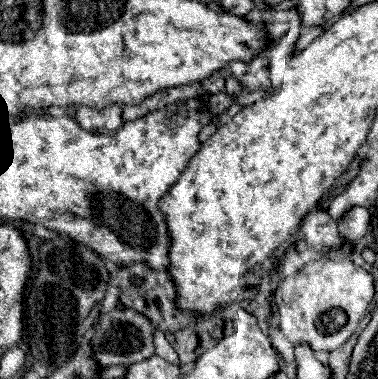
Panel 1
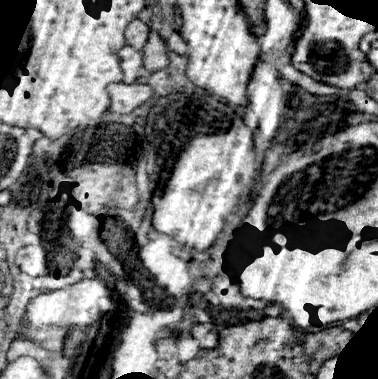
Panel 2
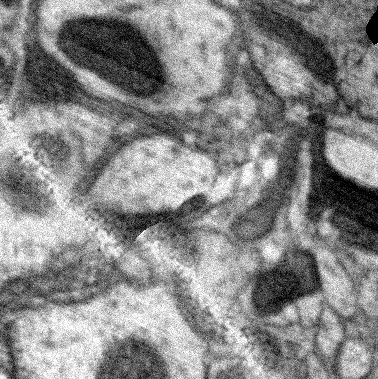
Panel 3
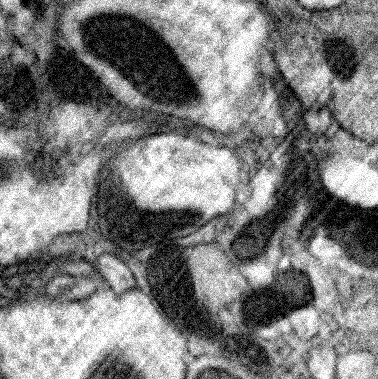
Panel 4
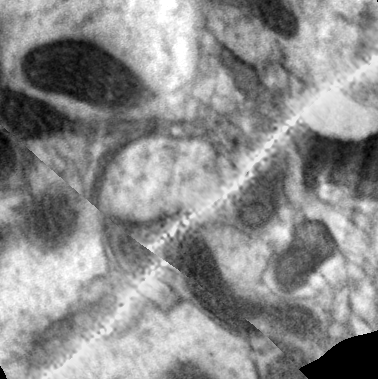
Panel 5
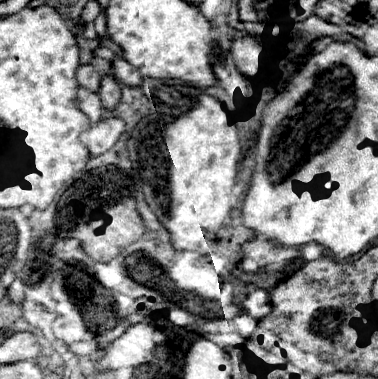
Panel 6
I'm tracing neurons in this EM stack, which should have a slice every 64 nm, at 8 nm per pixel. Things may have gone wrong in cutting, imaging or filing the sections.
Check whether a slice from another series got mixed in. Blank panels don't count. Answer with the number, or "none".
1

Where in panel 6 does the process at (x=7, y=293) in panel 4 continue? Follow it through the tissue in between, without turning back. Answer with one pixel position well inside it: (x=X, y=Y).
(x=91, y=10)

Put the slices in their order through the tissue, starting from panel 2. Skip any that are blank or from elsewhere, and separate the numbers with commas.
2, 6, 4, 5, 3

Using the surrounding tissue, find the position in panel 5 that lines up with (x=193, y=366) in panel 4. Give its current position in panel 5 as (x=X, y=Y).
(x=260, y=359)

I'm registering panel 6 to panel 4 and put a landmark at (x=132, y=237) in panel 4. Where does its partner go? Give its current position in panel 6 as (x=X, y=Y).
(x=142, y=148)

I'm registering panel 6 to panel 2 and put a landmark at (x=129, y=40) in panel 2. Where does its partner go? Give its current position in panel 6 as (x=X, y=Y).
(x=82, y=86)

